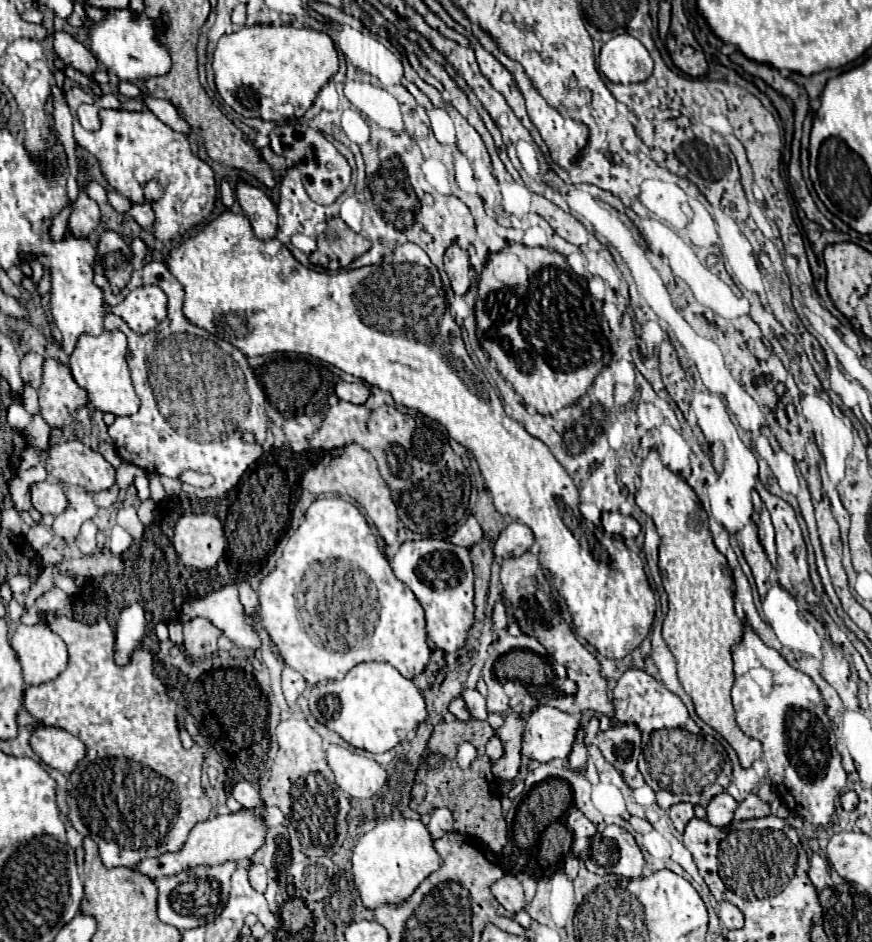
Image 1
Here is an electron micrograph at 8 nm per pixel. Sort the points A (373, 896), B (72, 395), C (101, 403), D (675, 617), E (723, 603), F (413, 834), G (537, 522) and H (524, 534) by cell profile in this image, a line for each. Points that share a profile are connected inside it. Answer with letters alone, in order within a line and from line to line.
A F
B
C
D E
G
H

